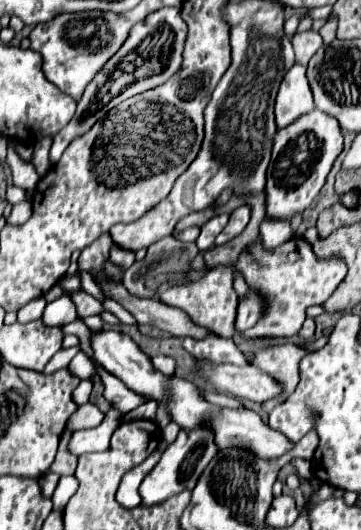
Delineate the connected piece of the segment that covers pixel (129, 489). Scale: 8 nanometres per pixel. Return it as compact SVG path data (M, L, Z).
M160 441L158 448L153 451L140 466L132 468L130 472L124 474L122 482L120 482L120 488L118 488L118 494L116 494L116 500L124 506L124 508L136 508L140 504L140 494L138 494L138 486L140 482L144 480L144 476L152 470L152 466L156 466L156 462L160 460L163 452L168 447L165 441Z

